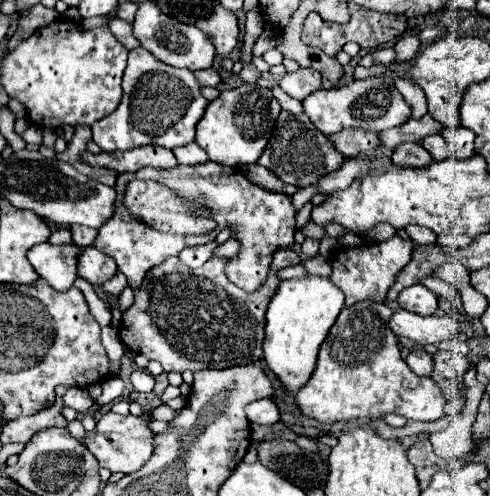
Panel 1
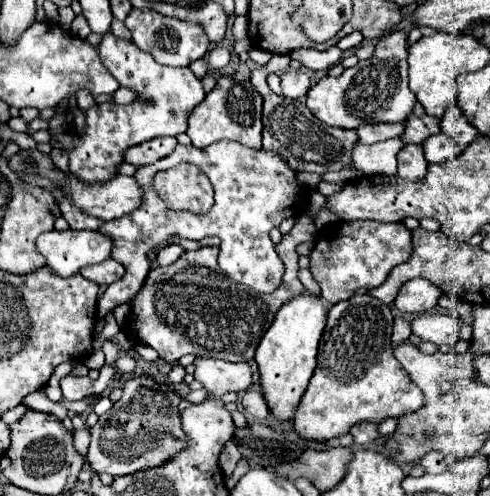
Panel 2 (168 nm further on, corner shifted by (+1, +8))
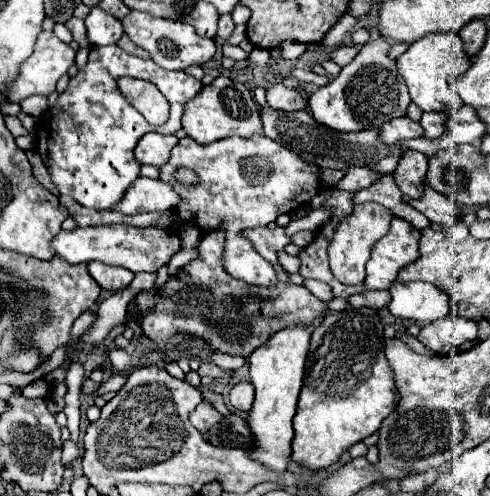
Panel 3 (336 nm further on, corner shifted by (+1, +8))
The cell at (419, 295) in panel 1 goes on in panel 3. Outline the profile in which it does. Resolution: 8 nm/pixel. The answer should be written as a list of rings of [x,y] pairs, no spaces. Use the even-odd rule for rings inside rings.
[[[408,282],[392,284],[392,300],[388,310],[398,318],[434,322],[450,314],[450,302],[444,290],[438,290],[430,282]]]

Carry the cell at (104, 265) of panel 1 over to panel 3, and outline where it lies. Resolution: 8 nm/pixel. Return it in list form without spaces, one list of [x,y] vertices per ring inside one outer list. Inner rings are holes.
[[[90,262],[88,272],[104,290],[114,290],[114,292],[126,288],[134,278],[130,270],[120,268],[120,266],[108,266],[102,262]]]

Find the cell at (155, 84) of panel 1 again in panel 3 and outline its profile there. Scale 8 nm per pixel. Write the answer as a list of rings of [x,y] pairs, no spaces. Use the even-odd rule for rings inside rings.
[[[116,44],[92,46],[84,70],[70,78],[68,88],[60,94],[56,108],[42,114],[36,124],[36,150],[50,170],[52,182],[60,194],[78,200],[86,208],[106,210],[114,206],[122,192],[140,176],[140,164],[134,158],[138,140],[148,132],[172,135],[178,132],[184,104],[202,90],[202,82],[186,72],[170,72],[156,66],[152,60],[136,58]],[[130,76],[156,84],[170,102],[170,118],[162,126],[152,126],[132,108],[116,86],[116,78]]]

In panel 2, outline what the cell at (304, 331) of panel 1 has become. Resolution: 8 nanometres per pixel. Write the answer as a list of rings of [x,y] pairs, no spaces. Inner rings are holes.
[[[304,292],[292,298],[278,310],[276,320],[272,322],[272,326],[268,328],[268,332],[264,334],[264,338],[256,348],[254,360],[260,372],[262,396],[272,416],[280,422],[294,418],[298,402],[314,374],[318,342],[326,324],[326,312],[328,304],[318,296],[310,296],[308,292]]]

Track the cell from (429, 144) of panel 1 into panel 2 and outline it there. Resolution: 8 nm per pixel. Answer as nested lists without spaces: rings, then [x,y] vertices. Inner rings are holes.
[[[438,132],[430,138],[426,138],[422,142],[424,148],[424,156],[430,164],[442,164],[446,160],[456,158],[462,150],[458,148],[458,144],[454,144],[454,140],[450,140],[450,136],[446,136],[444,132]]]

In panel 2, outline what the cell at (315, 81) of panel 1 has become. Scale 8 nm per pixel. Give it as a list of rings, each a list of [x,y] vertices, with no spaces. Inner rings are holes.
[[[288,70],[280,76],[280,86],[282,86],[282,96],[286,98],[304,98],[308,88],[310,88],[310,80],[304,72],[298,72],[298,70]]]

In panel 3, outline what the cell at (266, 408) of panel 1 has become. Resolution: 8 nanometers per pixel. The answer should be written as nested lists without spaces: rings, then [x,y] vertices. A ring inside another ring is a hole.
[[[242,382],[242,384],[236,384],[230,392],[230,404],[240,410],[240,412],[250,412],[252,410],[252,404],[254,404],[254,386],[248,384],[248,382]]]

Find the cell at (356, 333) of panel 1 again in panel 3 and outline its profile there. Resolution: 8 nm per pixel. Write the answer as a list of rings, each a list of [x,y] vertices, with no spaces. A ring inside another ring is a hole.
[[[374,308],[330,312],[312,332],[306,378],[294,416],[292,458],[312,470],[334,464],[344,450],[378,432],[400,396],[384,356],[384,324]]]

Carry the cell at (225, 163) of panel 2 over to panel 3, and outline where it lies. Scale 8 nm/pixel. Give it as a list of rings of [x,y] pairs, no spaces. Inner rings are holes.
[[[262,134],[248,140],[232,136],[204,146],[186,136],[174,146],[170,160],[160,166],[160,180],[178,192],[180,202],[176,212],[182,222],[200,230],[222,230],[226,234],[224,270],[236,280],[264,288],[274,286],[278,282],[278,274],[272,264],[254,250],[250,240],[240,230],[268,226],[280,214],[290,214],[294,209],[309,204],[320,188],[318,168],[306,164],[300,156],[294,156],[294,152]],[[180,166],[198,172],[202,184],[198,188],[174,184],[172,172]]]

